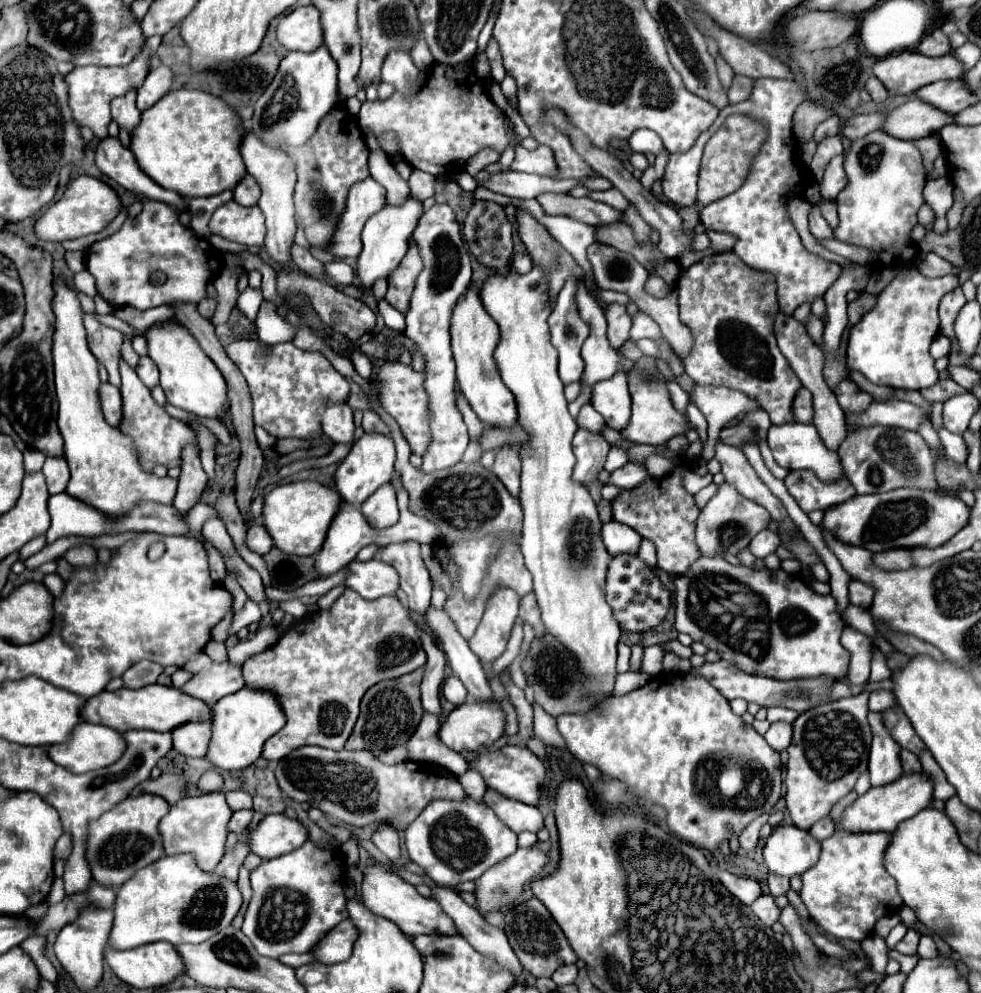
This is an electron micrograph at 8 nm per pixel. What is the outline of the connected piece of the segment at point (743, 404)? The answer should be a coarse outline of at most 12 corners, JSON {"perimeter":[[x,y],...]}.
{"perimeter":[[695,385],[691,401],[709,423],[703,459],[713,457],[725,423],[759,409],[753,397],[727,387]]}

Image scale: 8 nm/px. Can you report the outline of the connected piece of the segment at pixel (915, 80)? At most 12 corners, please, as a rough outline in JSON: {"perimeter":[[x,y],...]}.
{"perimeter":[[901,51],[877,61],[875,77],[889,93],[963,77],[953,55]]}

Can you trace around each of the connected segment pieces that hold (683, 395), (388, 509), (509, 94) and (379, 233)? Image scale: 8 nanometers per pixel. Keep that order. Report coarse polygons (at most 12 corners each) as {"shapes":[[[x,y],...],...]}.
{"shapes":[[[675,380],[667,384],[674,407],[686,416],[689,395]],[[381,485],[361,513],[375,529],[399,519],[395,489]],[[507,73],[501,81],[501,91],[509,101],[515,101],[517,83]],[[409,195],[367,219],[361,287],[403,259],[423,201]]]}

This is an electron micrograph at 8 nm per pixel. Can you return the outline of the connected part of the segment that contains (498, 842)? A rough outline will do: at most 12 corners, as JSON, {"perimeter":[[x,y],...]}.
{"perimeter":[[431,801],[405,829],[433,881],[475,881],[515,853],[485,803]]}

